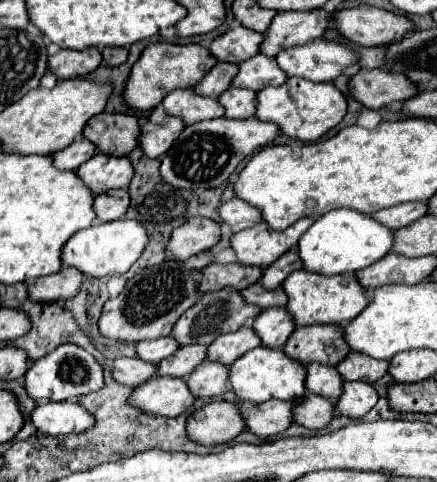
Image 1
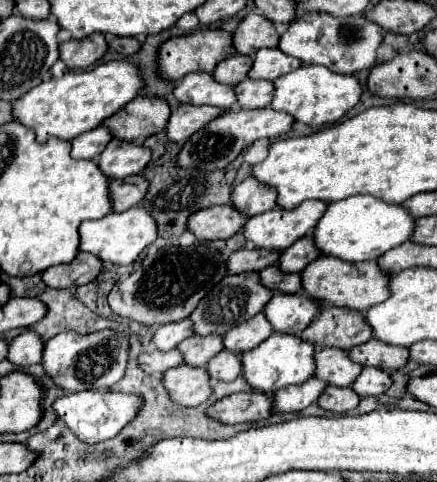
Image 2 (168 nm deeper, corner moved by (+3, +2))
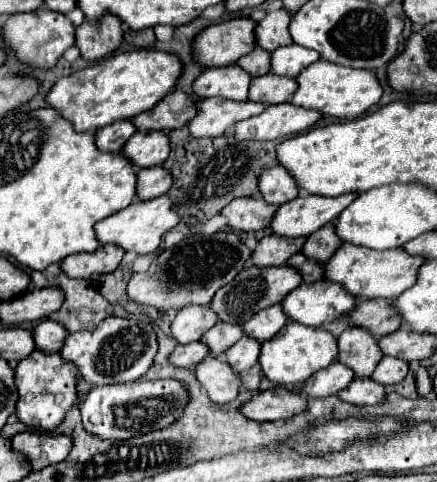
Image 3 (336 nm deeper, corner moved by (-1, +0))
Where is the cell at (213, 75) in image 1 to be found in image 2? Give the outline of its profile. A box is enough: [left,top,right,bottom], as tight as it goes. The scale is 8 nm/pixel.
[212,56,252,84]

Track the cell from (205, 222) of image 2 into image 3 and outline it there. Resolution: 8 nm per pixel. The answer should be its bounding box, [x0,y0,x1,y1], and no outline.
[220,198,278,232]

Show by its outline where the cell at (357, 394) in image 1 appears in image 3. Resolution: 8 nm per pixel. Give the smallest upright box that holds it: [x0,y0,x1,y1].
[370,356,408,388]

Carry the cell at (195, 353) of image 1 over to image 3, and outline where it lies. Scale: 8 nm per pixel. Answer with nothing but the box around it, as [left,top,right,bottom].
[200,324,244,356]

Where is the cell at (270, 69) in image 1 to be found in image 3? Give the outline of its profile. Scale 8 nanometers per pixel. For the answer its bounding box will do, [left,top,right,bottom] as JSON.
[270,44,320,78]

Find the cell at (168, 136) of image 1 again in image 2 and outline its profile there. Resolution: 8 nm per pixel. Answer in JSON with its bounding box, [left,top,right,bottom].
[166,106,226,142]

